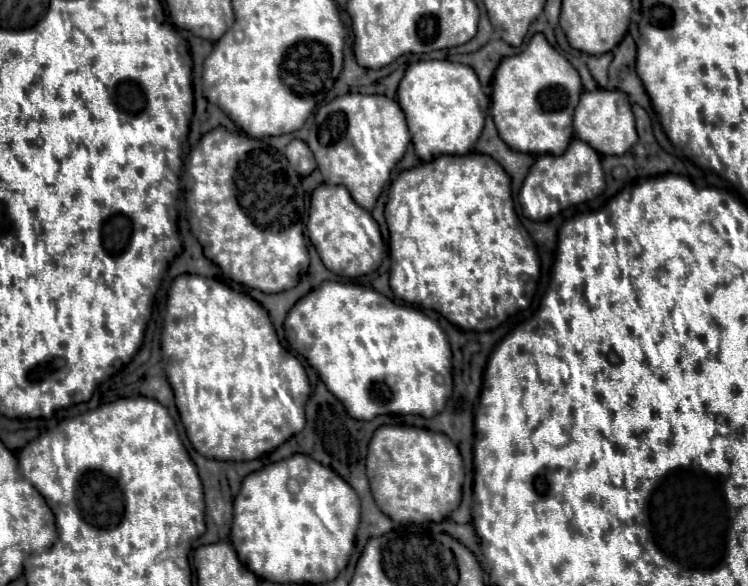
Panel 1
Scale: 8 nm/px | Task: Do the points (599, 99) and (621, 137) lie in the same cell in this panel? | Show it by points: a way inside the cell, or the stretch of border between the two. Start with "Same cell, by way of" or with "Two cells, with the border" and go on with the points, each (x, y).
Same cell, by way of (606, 110), (603, 122)

